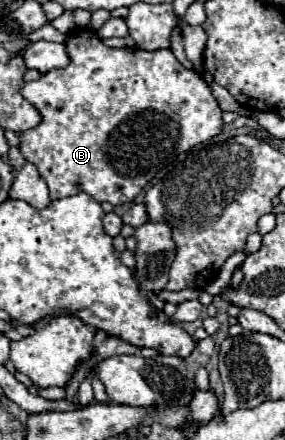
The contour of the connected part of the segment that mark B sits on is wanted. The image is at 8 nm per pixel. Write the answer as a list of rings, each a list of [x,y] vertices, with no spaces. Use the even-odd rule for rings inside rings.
[[[84,28],[70,32],[66,46],[70,54],[70,64],[66,68],[50,70],[40,80],[28,82],[22,88],[26,100],[42,114],[42,122],[36,128],[18,134],[20,152],[46,180],[50,200],[86,192],[94,200],[110,202],[112,206],[132,202],[154,174],[178,154],[222,132],[224,112],[212,96],[210,86],[204,82],[202,74],[182,66],[172,50],[162,48],[146,52],[136,46],[116,50],[104,46],[94,32]]]

